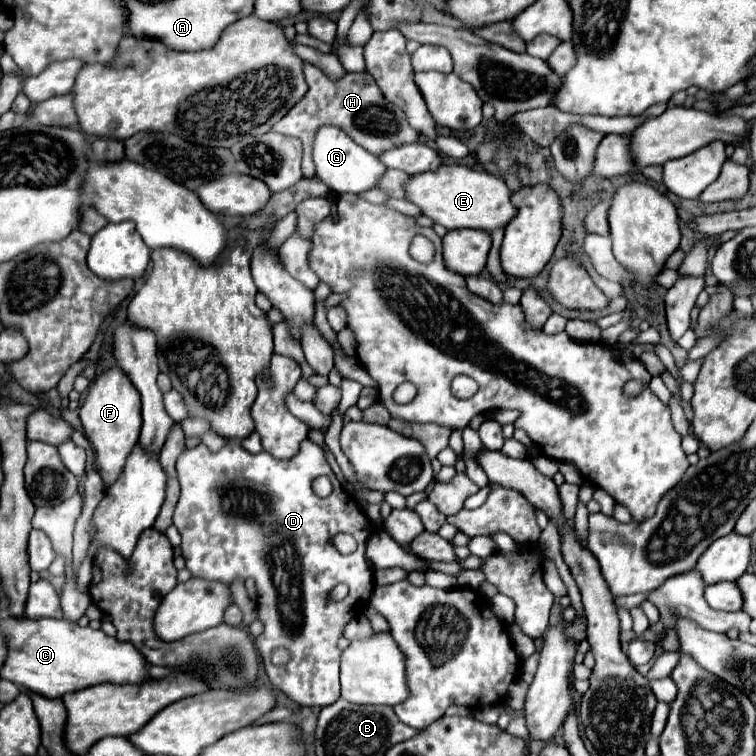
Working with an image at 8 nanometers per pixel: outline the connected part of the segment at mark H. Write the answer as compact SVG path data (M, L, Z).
M311 63L303 65L303 73L309 85L307 95L291 109L275 127L273 131L289 137L297 137L303 143L303 177L315 177L315 163L311 157L315 133L323 125L335 125L343 129L357 145L367 149L373 155L383 155L385 151L397 149L407 143L419 141L421 133L417 129L411 129L407 125L407 115L397 105L391 105L381 93L381 89L375 85L375 79L363 71L363 73L347 73L339 81L331 81L321 69L317 69Z

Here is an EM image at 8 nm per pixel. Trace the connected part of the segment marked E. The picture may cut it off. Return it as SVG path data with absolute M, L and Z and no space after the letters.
M441 165L437 171L427 171L415 175L407 185L407 201L423 209L427 217L445 229L479 229L495 231L505 227L517 213L517 207L511 203L513 191L505 185L503 179L487 173L485 169L471 169L465 165Z

